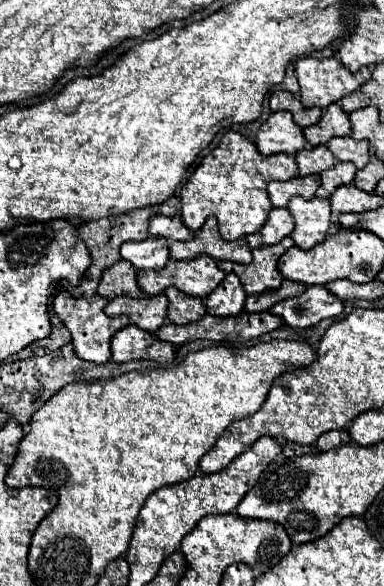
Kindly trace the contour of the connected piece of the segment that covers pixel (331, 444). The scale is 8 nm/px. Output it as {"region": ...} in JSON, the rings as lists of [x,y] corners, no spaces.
{"region":[[[335,429],[335,431],[327,431],[317,439],[317,449],[319,451],[331,451],[335,447],[347,445],[351,443],[351,435],[347,429]]]}

